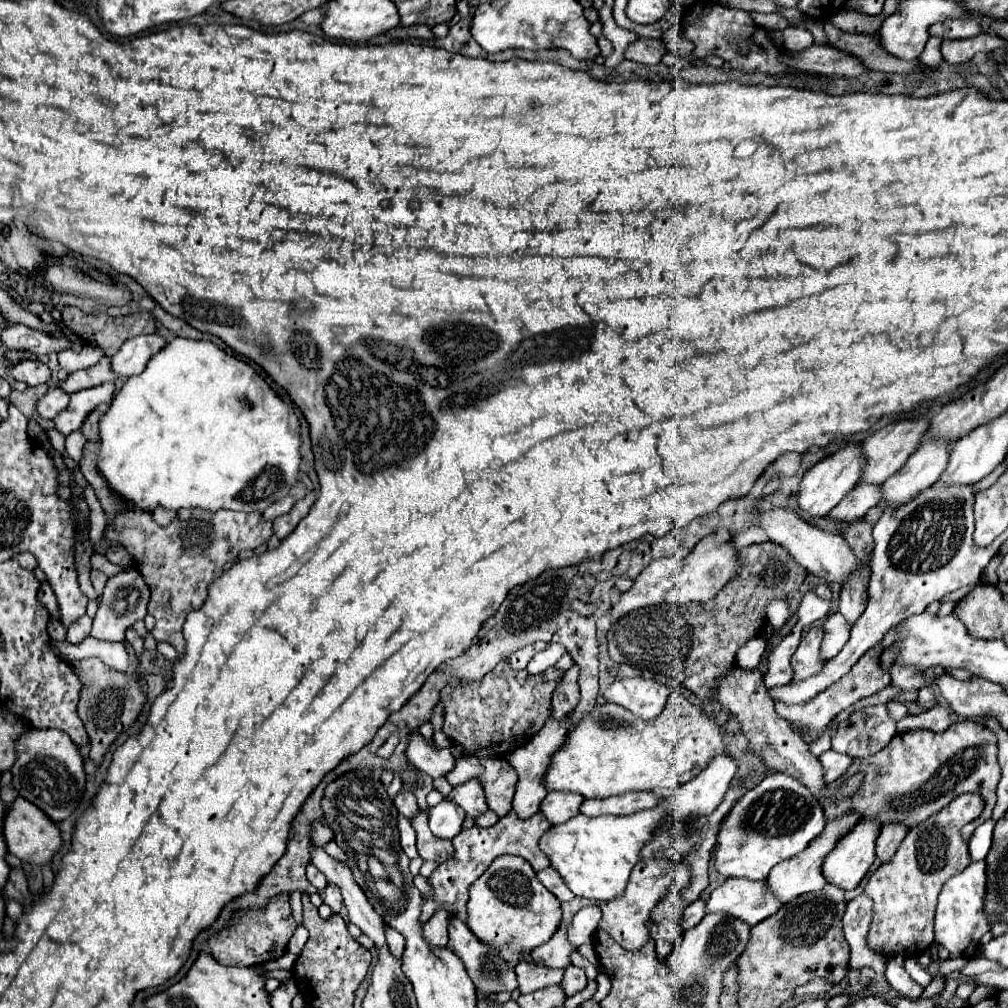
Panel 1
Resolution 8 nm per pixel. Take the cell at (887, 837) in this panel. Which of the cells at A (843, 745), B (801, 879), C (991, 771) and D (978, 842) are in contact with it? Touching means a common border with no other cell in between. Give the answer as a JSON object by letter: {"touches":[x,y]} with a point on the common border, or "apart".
{"A":"apart","B":"apart","C":{"touches":[895,823]},"D":"apart"}

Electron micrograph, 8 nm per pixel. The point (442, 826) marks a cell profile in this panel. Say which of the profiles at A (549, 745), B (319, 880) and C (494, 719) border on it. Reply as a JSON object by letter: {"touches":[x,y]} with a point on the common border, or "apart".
{"A":"apart","B":"apart","C":"apart"}

